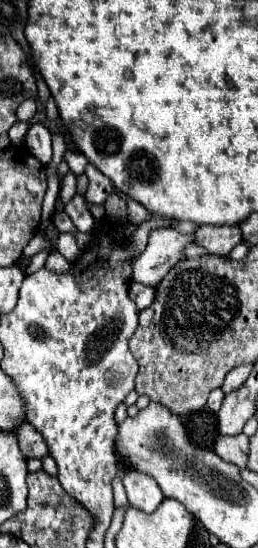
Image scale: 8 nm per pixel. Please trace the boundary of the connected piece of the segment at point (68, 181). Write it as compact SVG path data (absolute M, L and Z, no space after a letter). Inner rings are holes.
M68 172L64 178L62 178L62 188L60 188L60 200L62 204L68 204L76 194L76 176L72 172Z

